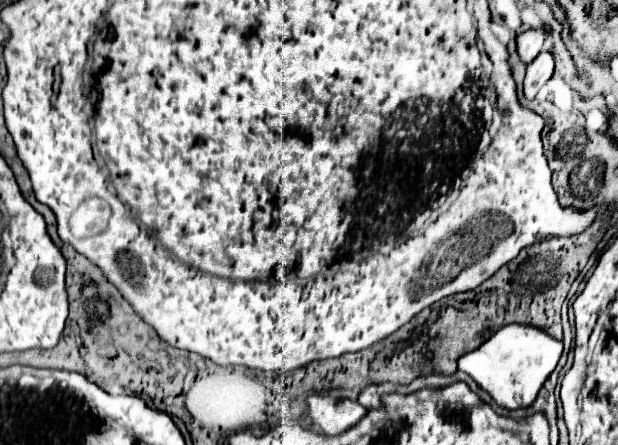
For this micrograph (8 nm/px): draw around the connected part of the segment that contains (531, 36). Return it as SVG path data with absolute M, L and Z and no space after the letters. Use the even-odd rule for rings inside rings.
M542 28L528 30L518 36L518 56L524 64L530 64L542 52L544 38L546 38L546 34Z

